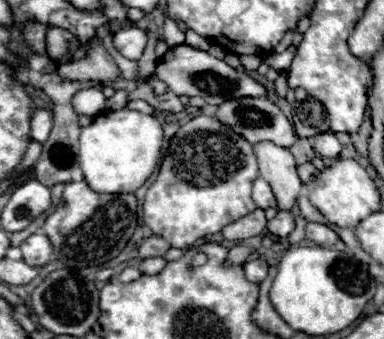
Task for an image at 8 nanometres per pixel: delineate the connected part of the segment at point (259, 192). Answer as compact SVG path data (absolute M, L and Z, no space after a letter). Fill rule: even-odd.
M262 178L254 180L254 188L252 188L252 200L256 202L258 208L276 208L276 196L270 188L270 184Z

